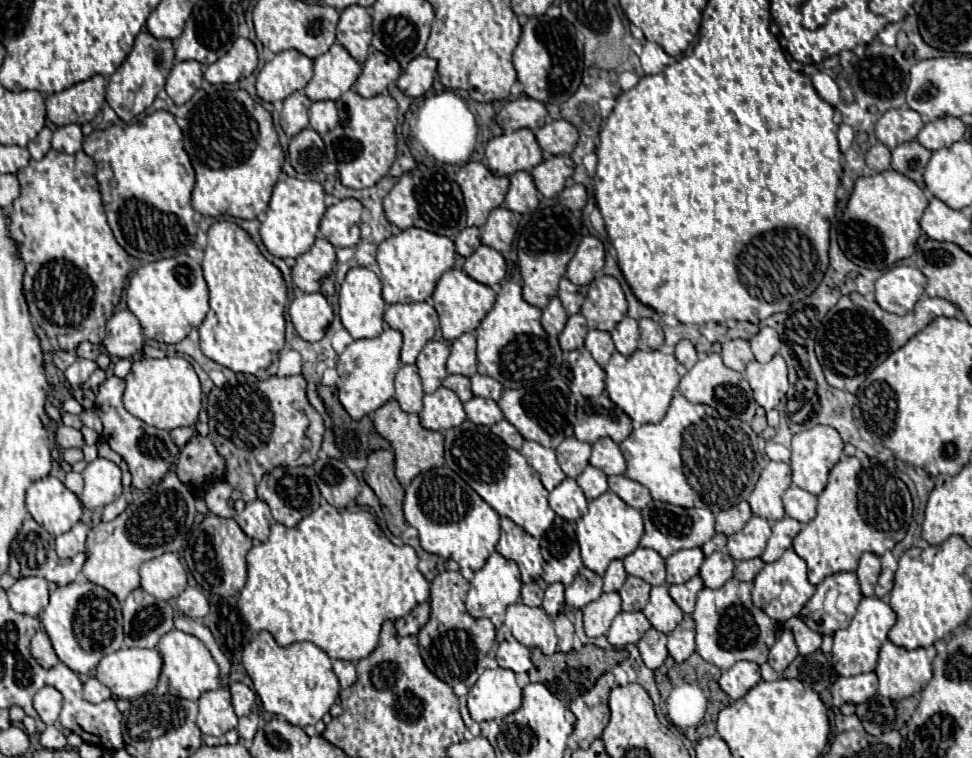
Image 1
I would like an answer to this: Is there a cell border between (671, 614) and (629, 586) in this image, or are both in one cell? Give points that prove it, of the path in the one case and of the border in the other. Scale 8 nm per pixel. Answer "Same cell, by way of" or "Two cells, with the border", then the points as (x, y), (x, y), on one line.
Two cells, with the border (642, 611), (645, 608), (645, 605), (648, 603), (652, 586)

